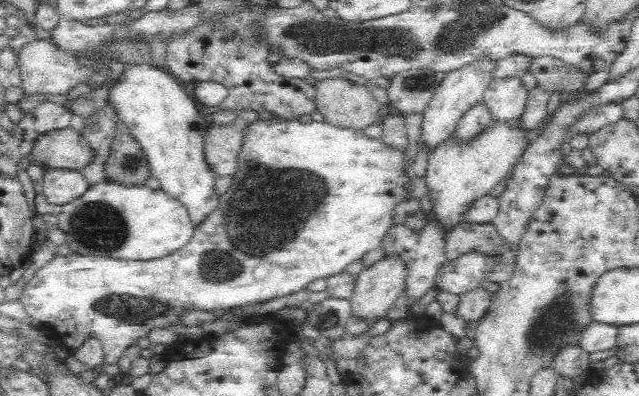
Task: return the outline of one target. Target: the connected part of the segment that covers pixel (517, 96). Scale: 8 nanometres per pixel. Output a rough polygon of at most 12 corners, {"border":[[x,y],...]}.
{"border":[[519,78],[491,80],[482,103],[496,124],[519,120],[528,91]]}

